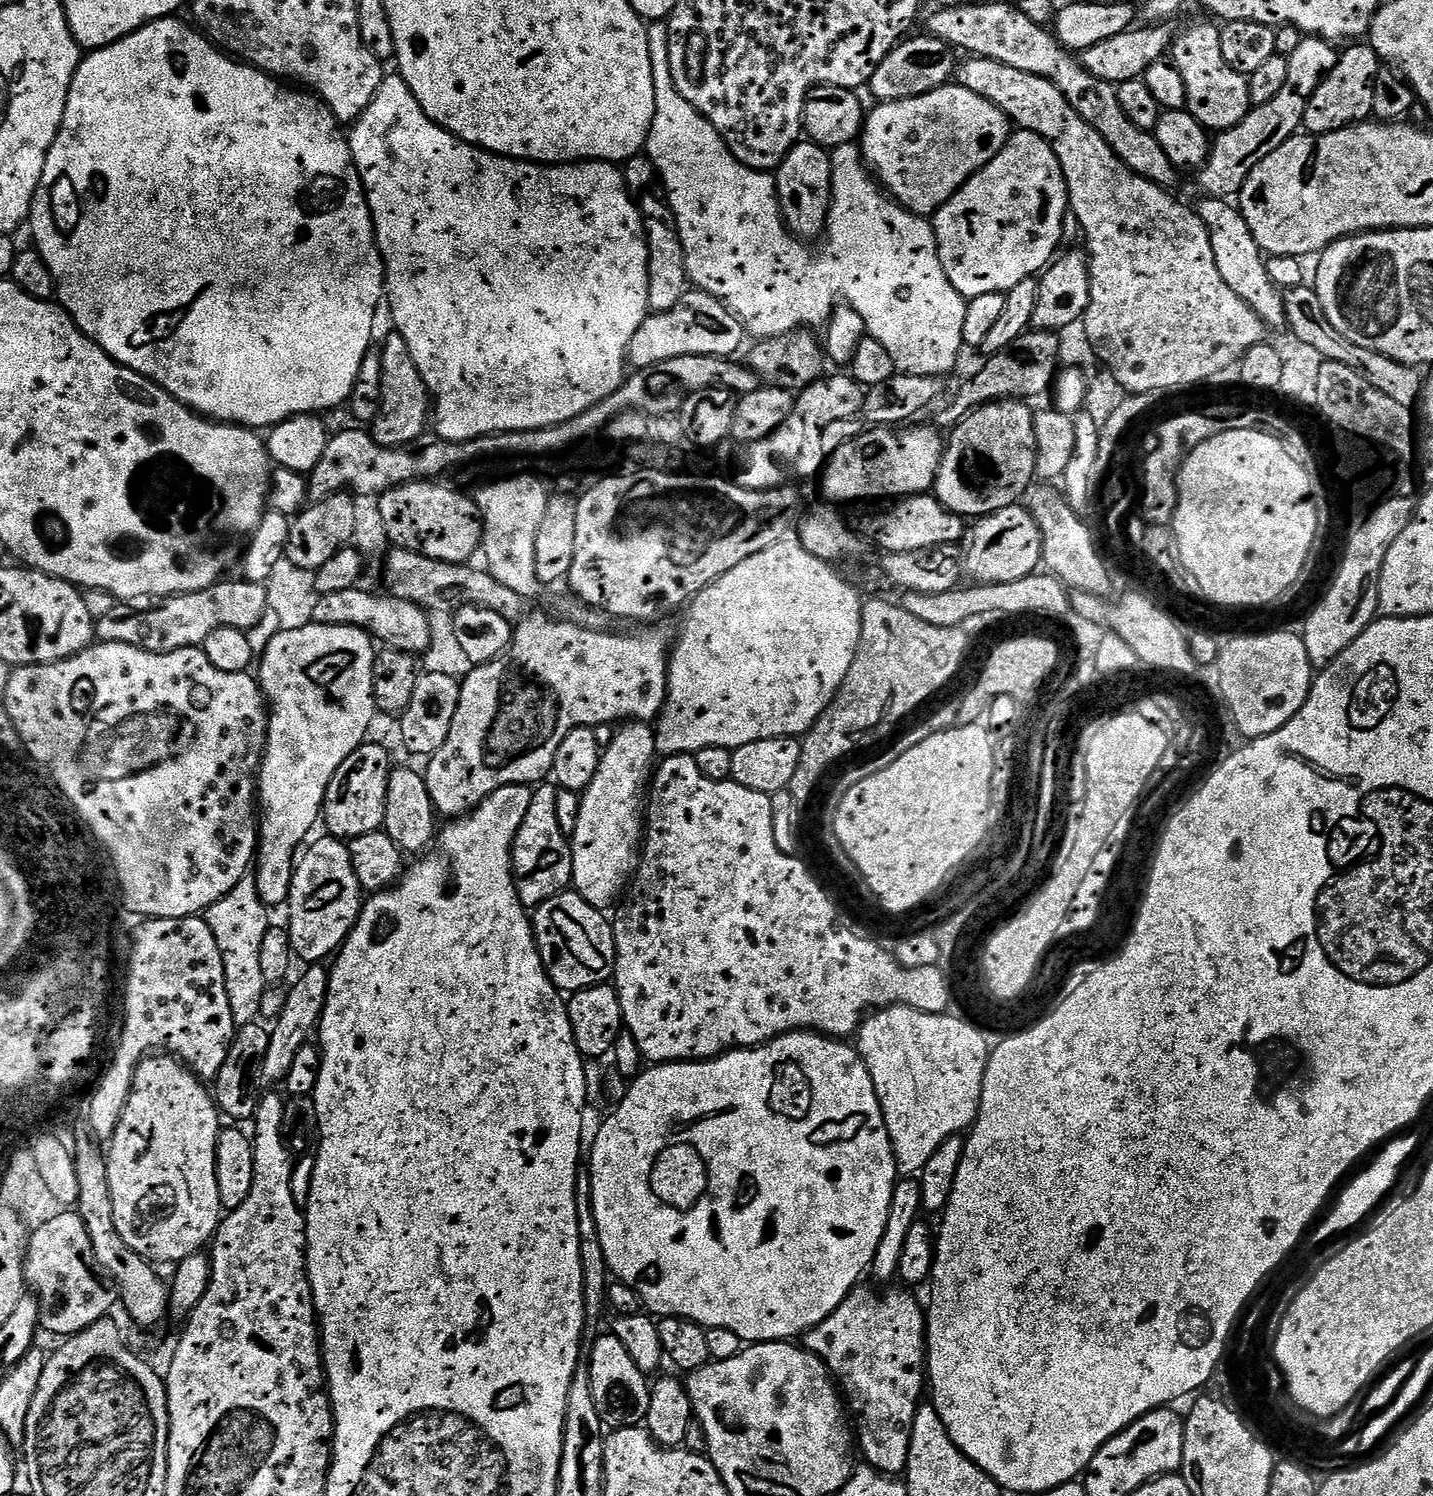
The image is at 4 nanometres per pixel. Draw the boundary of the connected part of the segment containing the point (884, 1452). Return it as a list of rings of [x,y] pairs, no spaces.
[[[857,1286],[853,1288],[851,1294],[848,1295],[847,1298],[844,1299],[841,1302],[841,1304],[838,1306],[838,1310],[834,1310],[834,1314],[830,1314],[822,1322],[818,1322],[818,1326],[814,1326],[813,1328],[811,1328],[811,1330],[804,1333],[802,1337],[802,1344],[803,1344],[803,1347],[807,1348],[809,1352],[813,1352],[813,1354],[816,1355],[819,1358],[819,1360],[823,1360],[824,1363],[827,1364],[829,1372],[832,1373],[835,1383],[838,1385],[839,1391],[843,1393],[843,1395],[846,1397],[847,1403],[850,1405],[850,1408],[851,1408],[850,1403],[852,1403],[852,1408],[854,1411],[856,1411],[856,1424],[854,1420],[854,1432],[855,1432],[855,1435],[858,1437],[859,1451],[861,1448],[861,1450],[864,1451],[865,1458],[868,1459],[868,1460],[865,1460],[867,1467],[876,1468],[877,1470],[879,1470],[879,1472],[883,1472],[884,1475],[896,1478],[896,1477],[899,1477],[901,1473],[905,1471],[905,1468],[907,1466],[907,1458],[908,1458],[908,1455],[910,1454],[910,1436],[911,1436],[911,1430],[914,1429],[915,1414],[917,1410],[920,1408],[921,1403],[925,1399],[925,1396],[926,1396],[926,1353],[928,1350],[928,1333],[927,1333],[928,1322],[926,1319],[926,1308],[923,1303],[920,1305],[919,1302],[916,1301],[915,1298],[912,1297],[910,1293],[908,1293],[911,1291],[905,1290],[903,1287],[888,1286],[888,1287],[885,1287],[885,1288],[888,1288],[885,1290],[885,1292],[875,1292],[875,1290],[872,1288],[864,1288],[864,1287],[865,1286]]]

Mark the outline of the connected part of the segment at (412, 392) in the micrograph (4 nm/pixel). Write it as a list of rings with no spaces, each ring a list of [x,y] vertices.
[[[392,330],[384,340],[384,349],[379,349],[381,360],[381,402],[380,412],[370,424],[372,436],[382,446],[402,446],[406,442],[414,442],[414,438],[425,435],[427,426],[430,424],[430,393],[418,366],[414,366],[414,358],[410,358],[410,346],[406,346],[406,338]]]

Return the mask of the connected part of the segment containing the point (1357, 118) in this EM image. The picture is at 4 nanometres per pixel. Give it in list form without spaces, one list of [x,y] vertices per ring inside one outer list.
[[[1356,42],[1345,48],[1348,49],[1340,52],[1340,61],[1336,63],[1334,70],[1330,70],[1330,74],[1324,77],[1318,90],[1314,90],[1306,106],[1302,125],[1305,133],[1325,136],[1343,128],[1351,128],[1372,116],[1376,75],[1382,67],[1380,55],[1364,42]]]

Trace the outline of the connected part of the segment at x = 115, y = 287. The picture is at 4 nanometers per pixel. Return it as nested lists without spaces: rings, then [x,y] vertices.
[[[165,18],[165,19],[162,19],[162,20],[155,20],[155,21],[154,21],[154,22],[150,22],[150,23],[149,23],[149,24],[147,24],[147,26],[145,26],[145,28],[139,28],[139,30],[138,30],[138,31],[136,31],[136,32],[132,32],[132,33],[131,33],[131,34],[130,34],[130,35],[129,35],[129,36],[123,36],[123,37],[122,37],[122,39],[120,39],[120,40],[115,40],[115,42],[114,42],[114,43],[113,43],[113,44],[107,44],[107,46],[106,46],[106,47],[104,47],[104,48],[97,48],[97,49],[95,49],[95,50],[92,50],[92,51],[89,51],[89,52],[88,52],[88,53],[87,53],[87,55],[85,55],[85,56],[84,56],[84,57],[83,57],[83,59],[81,59],[81,61],[80,61],[80,68],[79,68],[79,69],[78,69],[78,70],[77,70],[77,71],[76,71],[76,73],[75,73],[75,74],[74,74],[74,78],[73,78],[73,79],[72,79],[72,85],[71,85],[71,86],[70,86],[70,94],[69,94],[69,95],[68,95],[68,97],[67,97],[67,98],[66,98],[66,110],[65,110],[65,111],[64,111],[64,117],[63,117],[63,118],[62,118],[62,126],[61,126],[61,127],[60,127],[60,129],[59,129],[59,130],[58,130],[58,134],[57,134],[57,135],[56,135],[56,137],[55,137],[55,138],[54,138],[54,146],[50,146],[50,154],[46,154],[46,166],[45,166],[45,167],[44,167],[44,169],[43,169],[43,170],[42,170],[42,178],[41,178],[41,179],[40,179],[40,181],[39,181],[39,182],[38,182],[38,190],[37,190],[37,191],[36,191],[36,197],[34,197],[34,198],[33,198],[33,199],[32,199],[32,214],[31,214],[31,217],[30,217],[30,225],[31,225],[31,224],[32,224],[32,236],[33,236],[33,238],[34,238],[34,239],[36,239],[36,244],[34,244],[34,248],[35,248],[35,251],[38,251],[38,252],[40,252],[40,253],[41,253],[41,254],[42,254],[42,258],[43,258],[43,259],[44,259],[44,261],[45,261],[45,262],[46,262],[46,266],[50,266],[50,274],[54,274],[54,282],[55,282],[55,283],[56,283],[56,295],[55,295],[55,299],[56,299],[56,300],[57,300],[57,301],[58,301],[58,303],[59,303],[59,305],[60,305],[60,307],[61,307],[61,308],[64,308],[64,309],[66,309],[66,311],[67,311],[67,312],[68,312],[68,313],[69,313],[69,314],[70,314],[70,318],[71,318],[71,319],[72,319],[72,321],[74,321],[74,322],[75,322],[75,324],[76,324],[76,325],[77,325],[77,326],[78,326],[78,327],[80,327],[80,329],[81,329],[81,330],[82,330],[82,334],[86,334],[86,335],[87,335],[87,336],[88,336],[88,337],[89,337],[89,338],[91,338],[91,340],[93,340],[93,341],[94,341],[94,343],[96,343],[96,345],[97,345],[97,346],[98,346],[98,347],[99,347],[99,348],[101,348],[101,349],[102,349],[102,350],[106,350],[106,354],[110,354],[110,358],[114,358],[114,359],[115,359],[115,360],[117,360],[117,362],[118,362],[118,363],[119,363],[119,364],[121,364],[121,365],[122,365],[122,366],[123,366],[123,368],[129,368],[129,369],[130,369],[130,370],[134,370],[134,371],[135,371],[135,372],[137,372],[137,373],[138,373],[138,374],[142,374],[142,375],[143,375],[143,376],[145,376],[145,377],[146,377],[146,378],[150,378],[150,379],[151,379],[151,380],[152,380],[152,381],[153,381],[153,382],[154,382],[154,383],[156,383],[156,384],[157,384],[157,385],[158,385],[158,386],[162,386],[162,390],[166,390],[166,391],[167,391],[167,392],[168,392],[168,393],[169,393],[169,394],[170,394],[170,395],[171,395],[171,396],[173,396],[173,398],[174,398],[174,399],[175,399],[175,400],[177,400],[177,401],[178,401],[178,403],[180,403],[180,404],[185,404],[185,406],[187,406],[187,408],[190,408],[190,409],[192,409],[192,411],[194,411],[194,412],[198,412],[198,413],[200,413],[200,415],[201,415],[201,416],[203,416],[203,417],[205,417],[205,418],[207,418],[207,419],[209,419],[209,420],[214,420],[214,421],[217,421],[217,422],[219,422],[219,423],[222,423],[222,424],[239,424],[239,425],[241,425],[241,426],[243,426],[243,427],[246,427],[246,428],[250,428],[250,429],[253,429],[253,430],[268,430],[268,429],[271,429],[271,428],[272,428],[272,427],[273,427],[273,426],[275,426],[275,425],[278,425],[278,424],[281,424],[281,423],[282,423],[282,421],[283,421],[283,420],[291,420],[291,419],[292,419],[292,417],[294,417],[294,416],[307,416],[307,415],[309,415],[309,414],[324,414],[324,411],[326,411],[326,410],[327,410],[327,408],[336,408],[336,407],[338,407],[338,406],[339,406],[339,404],[340,404],[340,403],[342,403],[342,405],[343,405],[343,404],[344,404],[344,403],[345,403],[345,401],[347,401],[347,400],[348,400],[348,399],[349,399],[349,396],[350,396],[350,395],[351,395],[351,393],[352,393],[352,387],[354,387],[354,386],[355,386],[355,380],[356,380],[356,379],[357,379],[357,378],[358,378],[358,372],[359,372],[359,367],[360,367],[360,366],[362,366],[362,362],[363,362],[363,359],[364,359],[364,358],[366,358],[366,356],[367,356],[367,355],[368,355],[368,353],[370,353],[370,349],[371,349],[371,348],[372,348],[372,347],[373,347],[373,346],[371,346],[371,344],[372,344],[372,327],[374,327],[374,326],[375,326],[375,324],[376,324],[376,311],[378,311],[378,310],[379,310],[379,308],[380,308],[380,304],[381,304],[381,308],[382,308],[382,301],[383,301],[383,300],[384,300],[384,299],[385,299],[385,296],[386,296],[386,285],[385,285],[385,282],[384,282],[384,259],[383,259],[383,258],[381,258],[381,256],[380,256],[380,247],[378,247],[378,246],[377,246],[377,245],[376,245],[376,231],[375,231],[375,230],[374,230],[374,226],[373,226],[373,225],[372,225],[372,211],[370,211],[370,210],[369,210],[369,208],[368,208],[368,195],[367,195],[367,194],[366,194],[366,193],[364,193],[364,183],[363,183],[363,182],[361,182],[361,181],[360,181],[360,175],[359,175],[359,174],[358,174],[358,170],[357,170],[357,169],[356,169],[356,163],[355,163],[355,162],[354,162],[354,158],[353,158],[353,157],[352,157],[352,151],[351,151],[351,150],[350,150],[350,146],[349,146],[349,145],[348,145],[348,136],[347,136],[347,135],[346,135],[346,132],[345,132],[345,129],[344,129],[344,128],[343,128],[343,127],[342,127],[342,125],[341,125],[341,123],[340,123],[340,121],[339,121],[339,120],[337,120],[337,119],[336,119],[336,116],[335,116],[335,115],[334,115],[334,114],[333,114],[333,113],[332,113],[332,112],[331,112],[331,110],[329,110],[329,108],[328,108],[328,105],[327,105],[327,104],[325,104],[325,103],[324,103],[324,101],[323,101],[323,100],[321,100],[321,99],[320,99],[320,97],[319,97],[319,96],[317,96],[317,95],[315,95],[315,94],[305,94],[305,93],[304,93],[304,92],[303,92],[303,91],[300,91],[300,92],[301,92],[301,93],[300,93],[300,92],[295,92],[295,90],[294,90],[294,89],[292,89],[292,88],[283,88],[283,86],[282,86],[282,85],[280,85],[280,84],[283,84],[283,83],[281,83],[281,81],[280,81],[280,80],[279,80],[279,79],[277,79],[277,77],[275,77],[275,76],[270,76],[270,75],[268,75],[268,73],[266,73],[266,72],[262,72],[262,71],[260,71],[260,69],[259,69],[259,68],[253,68],[253,67],[252,67],[252,65],[250,65],[250,64],[245,64],[245,63],[243,63],[243,62],[241,62],[241,61],[240,61],[240,60],[239,60],[239,59],[236,59],[236,58],[233,58],[233,57],[232,57],[232,56],[231,56],[231,55],[228,55],[228,54],[225,54],[225,53],[224,53],[224,52],[223,52],[223,51],[221,51],[221,49],[220,49],[220,48],[219,48],[219,47],[217,47],[217,45],[215,45],[215,44],[213,44],[213,43],[212,43],[212,41],[211,41],[211,40],[209,40],[209,39],[208,39],[208,37],[207,37],[207,36],[205,36],[205,35],[203,35],[203,34],[201,34],[201,33],[200,33],[200,32],[199,32],[199,31],[197,31],[197,29],[196,29],[196,28],[195,28],[195,27],[193,27],[193,25],[192,25],[192,24],[191,24],[191,23],[188,23],[188,24],[183,24],[183,22],[182,22],[182,21],[180,21],[180,18]]]

